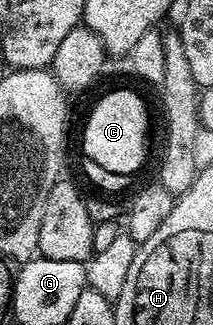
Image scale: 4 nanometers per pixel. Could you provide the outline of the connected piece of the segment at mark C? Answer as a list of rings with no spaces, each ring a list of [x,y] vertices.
[[[110,90],[94,107],[90,110],[90,115],[86,118],[86,127],[82,130],[82,154],[85,157],[96,160],[103,168],[108,168],[109,172],[126,173],[137,175],[137,170],[147,165],[147,145],[148,145],[148,119],[146,113],[146,103],[143,95],[137,94],[134,90]]]

